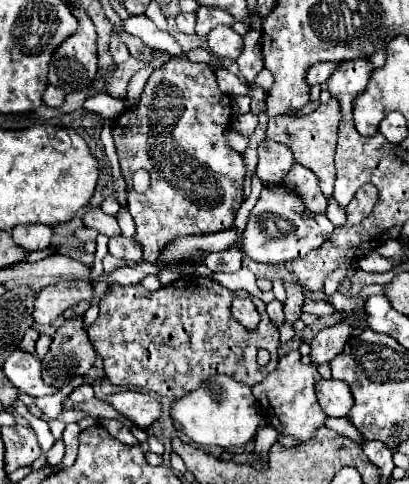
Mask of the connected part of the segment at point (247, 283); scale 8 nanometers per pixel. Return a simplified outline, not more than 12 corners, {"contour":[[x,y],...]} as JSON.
{"contour":[[248,268],[226,274],[216,272],[216,282],[228,290],[244,290],[265,304],[275,299],[273,291],[262,292]]}

